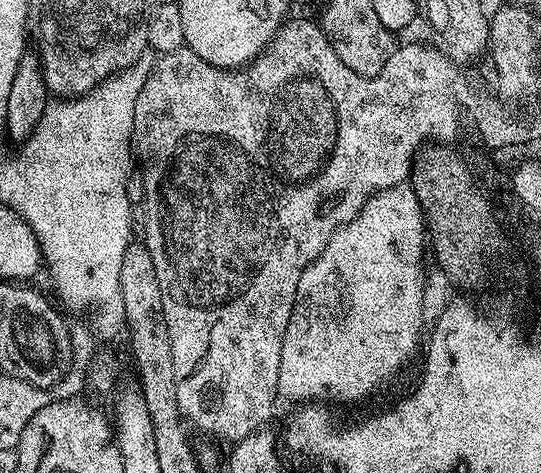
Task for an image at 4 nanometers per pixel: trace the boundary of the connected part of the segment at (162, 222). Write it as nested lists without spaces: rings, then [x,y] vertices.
[[[295,17],[286,20],[281,30],[270,41],[268,47],[254,61],[249,62],[240,71],[216,69],[211,63],[199,59],[199,55],[195,55],[188,47],[179,51],[160,54],[154,60],[153,69],[147,75],[147,83],[143,83],[143,91],[139,91],[139,99],[135,99],[133,147],[136,160],[139,162],[139,169],[141,165],[141,181],[145,184],[145,240],[143,240],[143,245],[149,250],[151,255],[151,262],[154,263],[155,267],[155,275],[161,273],[161,280],[158,281],[159,289],[165,289],[165,305],[162,307],[162,315],[170,337],[170,353],[171,362],[174,364],[175,399],[178,401],[178,411],[181,417],[189,425],[190,423],[193,424],[199,432],[206,433],[207,436],[214,437],[217,441],[229,441],[228,443],[242,441],[244,437],[250,437],[251,434],[264,430],[266,428],[265,423],[273,413],[273,404],[279,401],[279,394],[277,392],[279,359],[283,355],[283,339],[287,331],[287,323],[291,319],[291,311],[295,307],[295,295],[299,291],[299,279],[303,275],[303,271],[307,271],[307,267],[312,261],[319,259],[319,255],[331,244],[333,236],[336,235],[338,229],[344,227],[347,223],[351,223],[355,219],[355,215],[359,215],[359,211],[365,206],[369,197],[373,196],[374,193],[378,193],[381,189],[406,184],[407,178],[410,176],[410,169],[413,166],[413,159],[417,154],[417,150],[422,145],[428,141],[434,143],[438,136],[441,136],[442,139],[448,137],[448,135],[450,137],[455,136],[453,121],[449,121],[449,81],[445,81],[445,73],[441,73],[441,53],[432,44],[398,44],[393,52],[390,53],[387,63],[383,67],[383,71],[379,71],[379,75],[364,77],[355,71],[351,71],[351,67],[347,67],[347,63],[343,63],[339,59],[339,55],[335,55],[335,47],[331,47],[327,35],[316,20],[308,21],[305,17]]]

